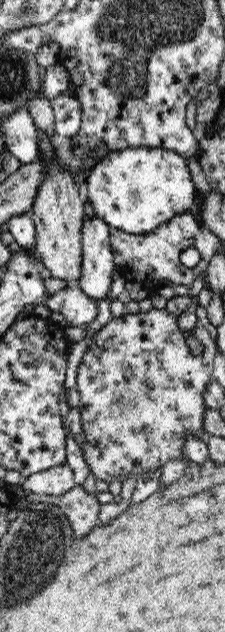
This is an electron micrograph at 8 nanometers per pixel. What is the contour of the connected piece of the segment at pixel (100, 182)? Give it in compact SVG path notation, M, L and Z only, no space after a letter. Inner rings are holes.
M129 147L129 149L111 151L93 166L85 183L87 187L82 190L83 196L92 205L95 216L109 224L109 227L133 235L143 235L145 232L153 231L175 215L192 211L195 201L196 187L189 174L187 158L175 151L159 147Z

